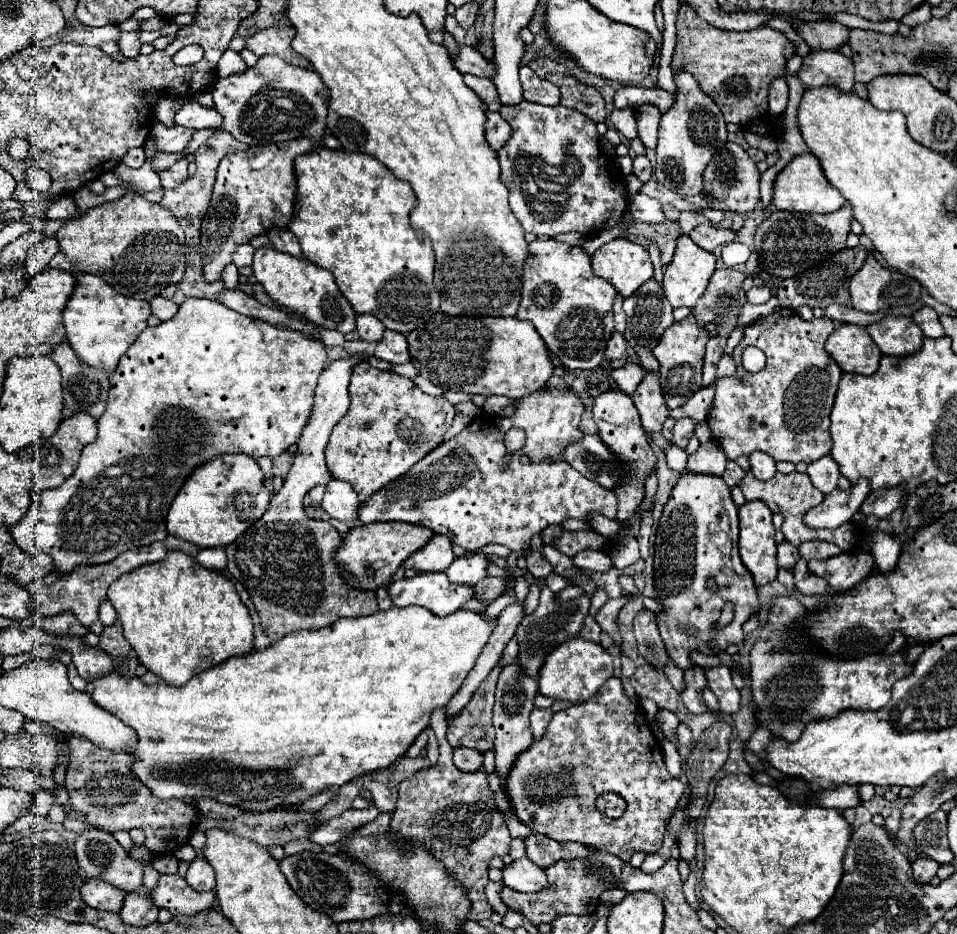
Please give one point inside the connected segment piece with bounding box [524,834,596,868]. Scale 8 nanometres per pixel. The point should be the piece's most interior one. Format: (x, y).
(541, 850)

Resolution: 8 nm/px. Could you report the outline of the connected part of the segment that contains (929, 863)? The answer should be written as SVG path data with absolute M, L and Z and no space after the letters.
M928 856L916 858L916 860L912 862L912 876L914 876L914 880L920 882L920 884L930 884L930 880L932 880L932 878L936 876L936 872L938 872L938 866L940 866L940 864L936 864L934 860L930 860Z

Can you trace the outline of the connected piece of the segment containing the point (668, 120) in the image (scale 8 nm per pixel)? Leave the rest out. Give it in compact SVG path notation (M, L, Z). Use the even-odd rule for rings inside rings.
M674 70L676 92L674 104L660 118L656 158L658 166L654 170L660 184L678 192L682 196L696 196L702 192L702 172L712 154L726 142L726 122L718 104L700 88L694 76L686 70Z

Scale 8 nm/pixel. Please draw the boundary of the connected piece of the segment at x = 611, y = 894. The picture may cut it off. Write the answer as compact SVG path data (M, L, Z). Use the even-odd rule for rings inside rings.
M612 888L612 890L602 892L600 902L602 902L602 904L608 904L608 906L614 906L614 904L618 904L624 896L626 896L626 892L624 892L624 890L620 890L620 888Z

